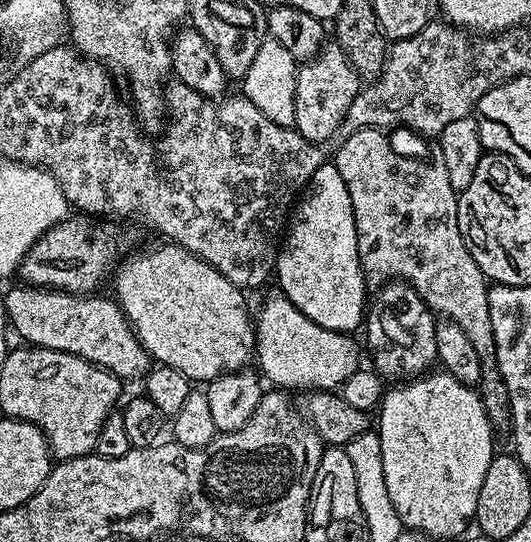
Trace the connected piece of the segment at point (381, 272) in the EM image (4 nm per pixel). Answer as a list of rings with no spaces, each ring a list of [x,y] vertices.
[[[373,128],[370,130],[359,130],[351,134],[349,138],[343,139],[339,144],[340,151],[334,155],[334,161],[338,172],[342,172],[342,180],[346,180],[346,192],[350,192],[350,204],[354,208],[354,224],[356,225],[356,235],[358,236],[358,256],[360,257],[360,265],[364,267],[364,276],[369,283],[383,284],[393,280],[401,282],[409,282],[415,290],[424,298],[424,303],[428,305],[433,315],[439,316],[441,319],[458,324],[458,328],[462,328],[462,332],[466,332],[466,336],[470,336],[470,344],[474,344],[478,356],[482,359],[482,376],[478,387],[479,396],[484,405],[485,412],[488,413],[488,420],[493,427],[507,427],[510,422],[510,411],[508,409],[508,389],[506,384],[500,378],[500,370],[496,366],[495,353],[496,345],[494,344],[494,332],[490,328],[490,304],[488,303],[489,283],[486,281],[483,272],[478,268],[478,264],[474,260],[474,256],[470,256],[470,248],[466,248],[462,232],[458,228],[458,191],[450,184],[450,176],[446,172],[446,164],[439,160],[433,162],[419,162],[416,158],[407,158],[404,154],[399,154],[394,147],[388,143],[388,138],[383,129]]]

